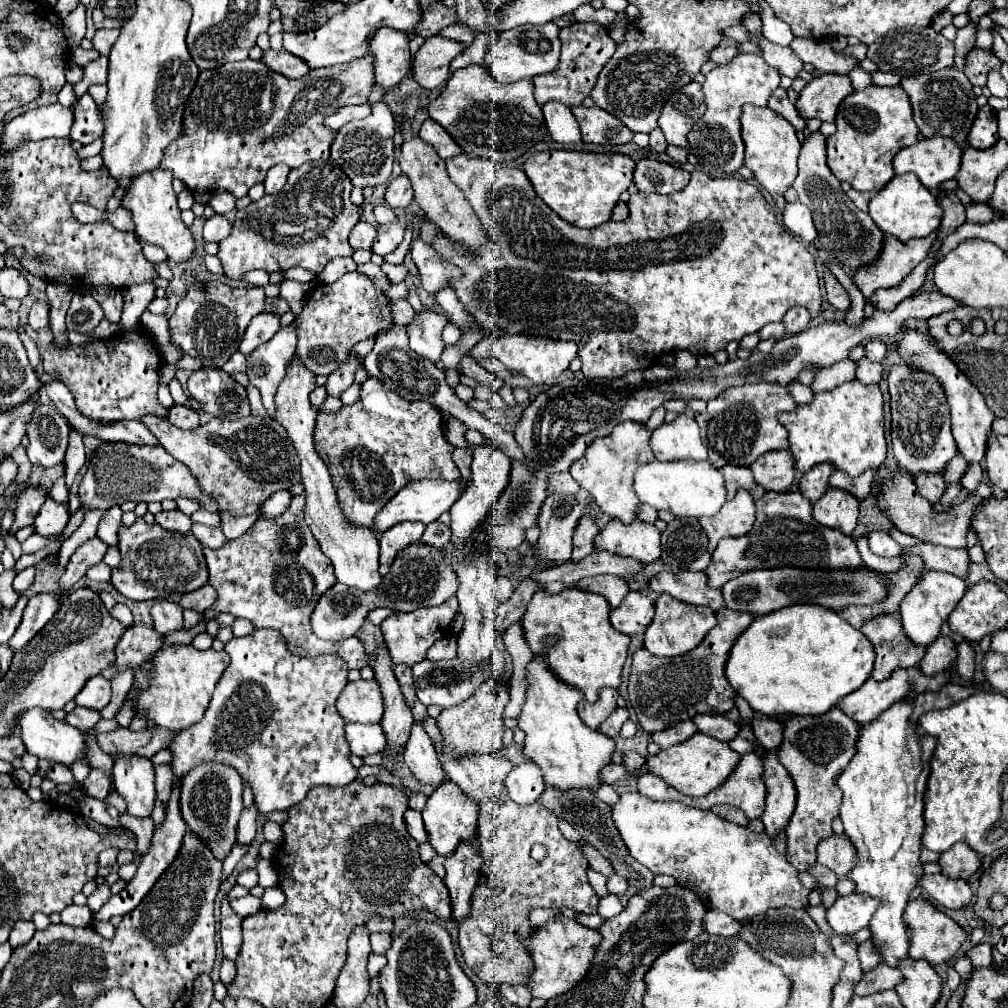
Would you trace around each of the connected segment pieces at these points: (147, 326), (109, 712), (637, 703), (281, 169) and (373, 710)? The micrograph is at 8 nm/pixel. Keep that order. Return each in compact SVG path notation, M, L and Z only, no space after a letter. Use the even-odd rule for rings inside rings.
M148 310L142 314L142 324L144 324L144 330L148 332L148 336L154 336L154 340L160 344L160 346L176 346L172 342L172 334L170 334L170 326L168 326L168 318L160 314L150 314Z
M120 672L116 678L112 678L112 700L108 706L102 708L102 718L116 718L116 712L122 708L124 696L130 690L132 682L134 682L132 672Z
M720 608L716 612L718 624L704 636L704 640L684 656L658 658L646 648L640 648L632 656L630 672L630 704L636 712L638 724L646 734L666 730L682 720L692 720L698 714L726 714L734 708L734 688L724 676L724 660L736 640L752 622L752 614Z
M278 164L278 166L272 166L266 174L266 180L264 180L264 186L266 186L266 194L276 194L284 188L286 184L286 178L288 178L288 172L290 168L284 166L284 164Z
M376 680L348 682L344 692L338 696L336 706L346 722L378 724L384 714L382 692Z

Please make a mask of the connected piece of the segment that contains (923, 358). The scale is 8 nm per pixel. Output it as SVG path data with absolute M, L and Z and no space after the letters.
M904 330L902 332L902 340L898 344L898 352L902 356L902 360L906 364L912 364L914 368L924 368L926 372L932 372L942 384L944 390L948 392L948 404L952 408L952 432L954 432L954 440L958 444L958 452L968 460L968 462L982 462L984 454L986 454L986 444L988 444L988 436L992 432L992 422L994 422L994 412L986 406L984 396L976 390L976 386L956 368L956 364L952 364L952 360L948 360L948 356L944 356L944 352L938 352L936 344L932 344L932 340L928 340L926 332L912 332L912 330Z

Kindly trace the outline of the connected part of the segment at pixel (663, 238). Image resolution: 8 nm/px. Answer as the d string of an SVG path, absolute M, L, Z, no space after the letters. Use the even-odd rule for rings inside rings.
M458 154L448 160L448 174L450 174L452 182L464 192L466 200L470 202L476 216L480 218L486 234L490 236L488 244L484 244L480 248L468 248L466 244L456 242L456 240L448 238L446 234L440 234L434 238L432 248L436 252L440 252L440 256L444 256L448 262L452 262L454 266L458 266L462 270L462 278L450 282L450 288L456 292L458 300L464 304L468 314L474 316L478 328L482 328L482 330L504 332L504 334L546 336L546 338L554 338L554 340L574 340L580 348L582 374L588 380L616 378L616 376L624 376L624 372L630 372L630 370L650 368L656 362L656 356L660 356L660 352L674 354L680 350L690 350L694 356L714 354L714 352L726 348L726 344L732 340L742 340L746 334L760 332L760 328L768 322L780 322L784 318L784 314L796 304L806 306L812 316L820 314L822 296L820 296L814 256L806 250L806 246L800 240L796 240L796 236L792 236L778 224L778 218L776 218L774 210L770 208L770 204L766 204L766 198L762 196L762 192L746 180L710 178L704 172L692 172L690 184L680 192L674 192L668 196L638 192L636 196L632 196L628 202L628 208L630 208L628 220L624 220L624 222L610 220L608 224L600 224L592 230L582 230L582 228L568 224L566 220L560 220L558 214L552 212L552 208L548 208L540 200L540 196L536 196L536 190L522 168L500 168L492 160L470 158L468 154Z

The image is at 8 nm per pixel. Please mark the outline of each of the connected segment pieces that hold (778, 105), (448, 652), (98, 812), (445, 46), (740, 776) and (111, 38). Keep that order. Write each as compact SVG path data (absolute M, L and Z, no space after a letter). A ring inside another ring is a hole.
M778 88L776 92L772 92L772 100L768 102L768 106L772 108L772 110L776 110L776 112L780 112L786 120L790 120L792 122L792 126L796 128L796 130L804 130L804 120L798 116L798 112L796 112L796 106L788 100L788 94L786 94L786 90L784 88Z
M446 636L444 640L438 640L428 648L426 658L428 660L448 660L456 656L456 636Z
M86 798L86 800L80 800L78 804L80 804L80 812L82 812L84 816L88 816L88 818L92 818L92 820L98 820L98 822L104 824L104 826L124 830L124 826L106 812L104 802L100 802L100 800L96 800L96 798Z
M442 36L428 38L414 56L416 82L428 90L442 88L448 80L450 62L464 50L466 46L462 42L442 38Z
M750 752L748 756L742 756L738 768L732 772L724 786L710 792L708 796L690 798L684 802L700 810L710 810L714 804L730 804L740 808L750 820L760 818L766 800L766 788L760 780L760 764L760 756Z
M96 30L94 38L92 38L92 44L100 54L108 56L108 52L110 52L110 48L116 42L118 36L120 36L120 30Z

